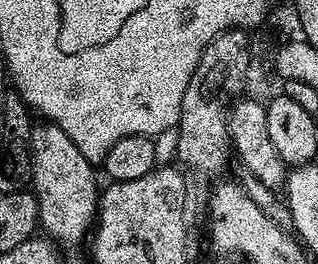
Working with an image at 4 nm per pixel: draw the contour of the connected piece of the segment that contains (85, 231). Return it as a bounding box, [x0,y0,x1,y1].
[31,122,99,245]

